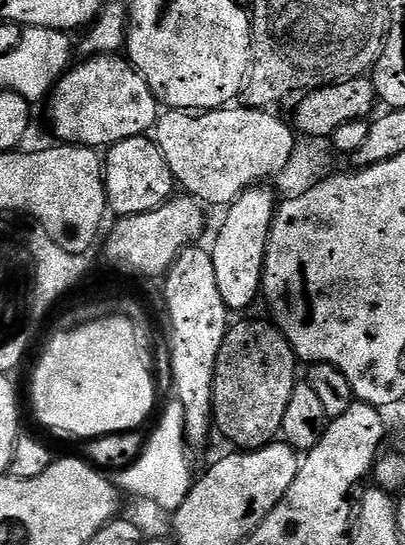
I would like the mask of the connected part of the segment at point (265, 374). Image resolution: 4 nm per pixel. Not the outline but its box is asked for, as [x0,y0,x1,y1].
[213,321,296,451]

